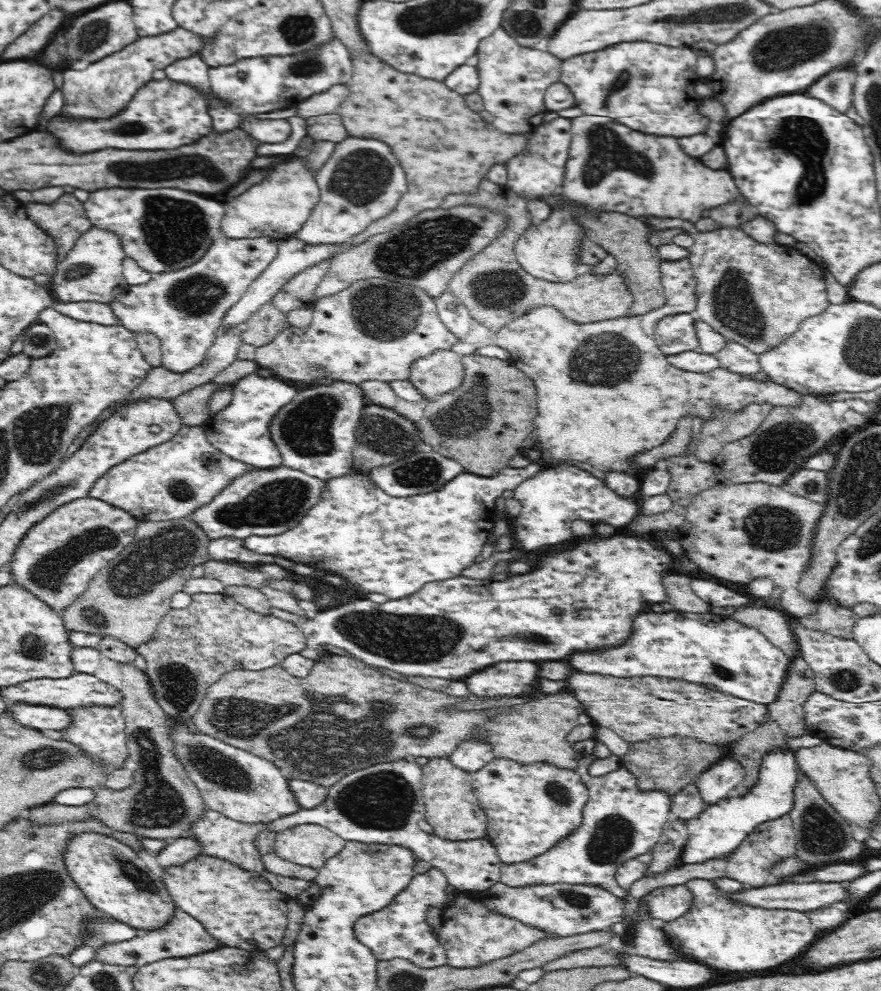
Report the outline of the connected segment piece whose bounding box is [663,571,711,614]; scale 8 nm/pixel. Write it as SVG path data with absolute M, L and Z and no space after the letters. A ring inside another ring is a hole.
M680 571L670 573L664 584L668 592L668 602L674 606L676 611L688 613L710 612L711 605L705 603L690 589L691 577Z

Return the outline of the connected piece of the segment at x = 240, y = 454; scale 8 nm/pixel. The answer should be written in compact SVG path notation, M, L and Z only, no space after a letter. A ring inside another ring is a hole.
M256 373L236 381L232 389L233 398L228 406L201 424L209 443L230 458L254 465L255 468L283 466L282 453L271 438L269 425L279 409L294 400L298 389L276 376L264 378Z

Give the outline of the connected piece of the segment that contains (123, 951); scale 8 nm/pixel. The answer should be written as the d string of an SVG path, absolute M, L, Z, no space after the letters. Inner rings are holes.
M177 907L171 920L163 927L144 932L141 936L135 936L133 939L128 939L124 942L104 944L102 948L98 948L93 961L105 962L108 965L137 966L140 968L165 959L182 959L201 955L202 953L213 951L219 946L221 946L219 940L210 936L199 920Z

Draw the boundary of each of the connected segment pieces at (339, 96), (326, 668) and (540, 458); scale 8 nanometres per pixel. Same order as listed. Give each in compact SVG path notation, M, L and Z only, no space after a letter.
M335 84L329 88L328 92L309 96L299 102L296 105L295 114L298 118L307 119L320 114L336 113L336 109L346 100L349 94L347 84Z
M327 652L316 659L312 670L301 679L288 673L282 666L263 671L236 669L223 674L207 688L206 697L192 720L198 733L216 737L225 744L268 760L302 780L314 781L325 787L336 784L343 776L359 768L396 762L409 755L449 759L459 748L460 742L474 735L489 742L494 759L506 758L524 765L545 762L568 769L576 769L583 760L581 752L571 749L573 744L567 736L578 726L578 717L585 709L567 690L548 695L543 700L512 703L510 709L515 711L508 716L491 717L484 707L476 705L471 705L468 710L458 710L457 704L466 700L443 691L428 691L412 683L400 682L366 666L352 655Z
M688 258L660 265L660 280L663 291L668 295L666 304L643 315L626 315L617 319L577 324L566 320L557 309L534 308L528 309L498 331L497 346L510 352L512 358L520 358L522 364L516 364L516 367L533 380L537 392L539 414L533 437L526 444L527 451L521 454L530 463L536 463L540 469L544 469L560 464L569 465L570 462L584 462L604 468L605 472L623 472L640 477L647 469L632 461L632 458L662 444L680 418L700 417L706 421L714 417L718 408L735 412L754 402L765 401L773 407L799 403L802 396L799 392L770 379L762 381L726 368L702 374L672 366L655 344L656 325L665 316L695 313L698 302L697 281Z

